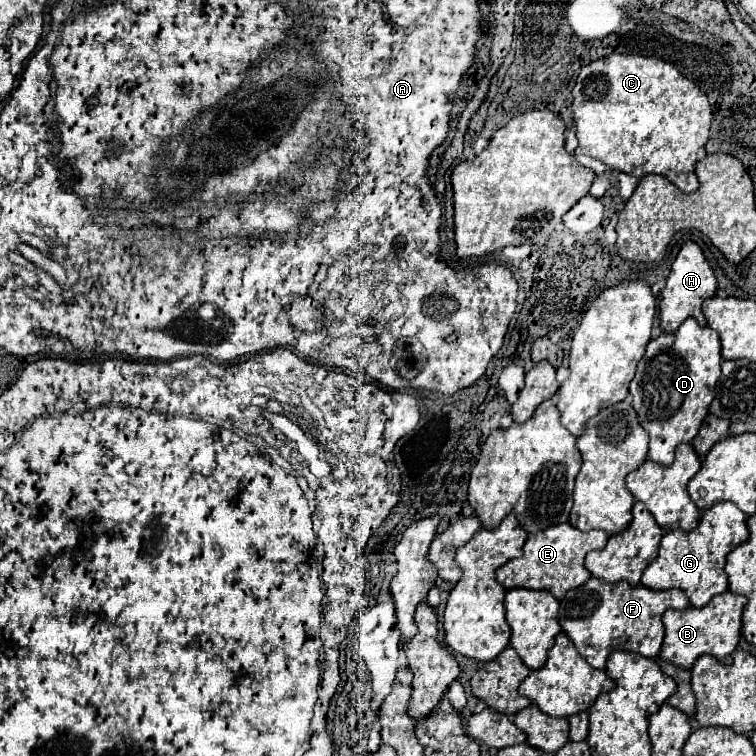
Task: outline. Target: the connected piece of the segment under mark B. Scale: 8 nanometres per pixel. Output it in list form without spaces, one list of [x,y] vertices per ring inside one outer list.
[[[726,591],[710,599],[710,603],[700,609],[694,609],[694,607],[686,607],[684,611],[668,609],[662,617],[666,627],[666,637],[658,657],[682,669],[690,669],[700,655],[714,655],[720,663],[732,663],[732,651],[740,641],[744,603],[746,603],[746,597],[732,595],[730,591]]]

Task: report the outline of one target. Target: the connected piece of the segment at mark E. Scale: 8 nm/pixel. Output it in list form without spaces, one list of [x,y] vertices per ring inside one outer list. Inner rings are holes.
[[[568,523],[550,527],[546,531],[528,535],[524,545],[524,555],[518,559],[508,561],[496,571],[496,581],[504,589],[534,589],[534,591],[548,591],[556,599],[562,599],[568,589],[580,587],[590,579],[588,569],[584,567],[584,557],[590,551],[596,551],[600,547],[606,547],[608,533],[606,531],[578,531]]]

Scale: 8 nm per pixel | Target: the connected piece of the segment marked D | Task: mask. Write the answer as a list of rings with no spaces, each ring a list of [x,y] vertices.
[[[686,319],[676,333],[660,333],[648,343],[630,383],[630,395],[640,423],[650,435],[650,461],[670,465],[674,461],[674,449],[698,435],[714,399],[720,363],[718,333],[710,327],[698,327],[694,319]]]

